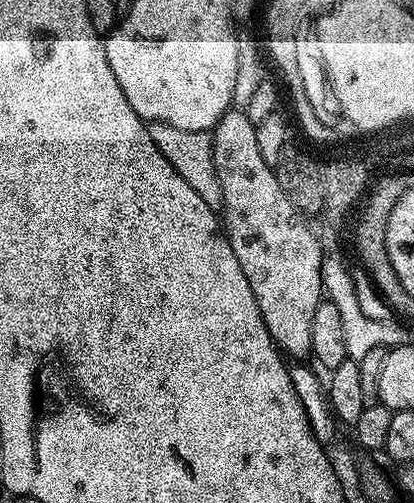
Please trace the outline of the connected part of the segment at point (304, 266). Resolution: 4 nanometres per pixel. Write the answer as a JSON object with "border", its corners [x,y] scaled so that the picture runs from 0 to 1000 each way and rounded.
{"border":[[[594,219],[546,221],[519,247],[507,270],[514,328],[539,394],[534,449],[572,511],[572,527],[582,527],[582,543],[592,543],[592,559],[601,559],[601,575],[611,575],[611,590],[621,590],[621,614],[630,614],[630,630],[667,690],[686,708],[705,706],[713,718],[739,716],[732,712],[751,706],[756,622],[785,586],[783,493],[722,429],[717,414],[693,396],[693,386],[674,366],[674,350],[659,338],[657,326],[645,324],[640,312],[630,312],[630,296],[621,296],[616,247],[601,241]]]}

